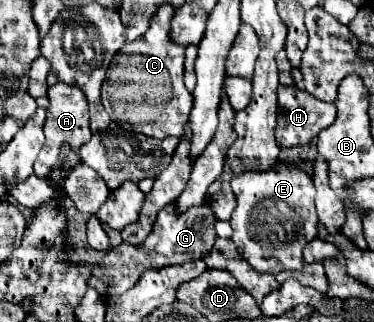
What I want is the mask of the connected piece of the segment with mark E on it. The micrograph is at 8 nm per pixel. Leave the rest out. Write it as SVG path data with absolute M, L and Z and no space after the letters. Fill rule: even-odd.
M276 162L274 168L264 172L242 172L230 182L230 188L236 198L230 224L238 254L256 272L264 274L302 268L302 248L314 240L318 232L312 176L294 164Z

